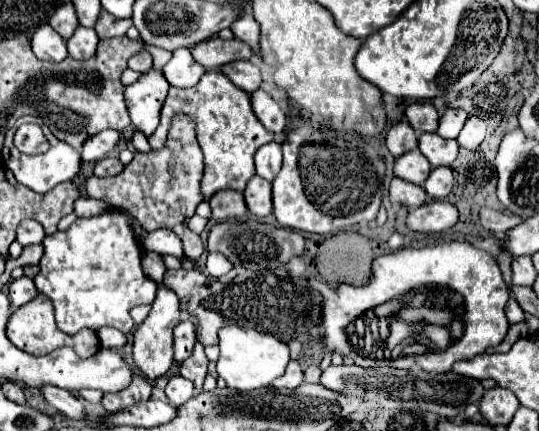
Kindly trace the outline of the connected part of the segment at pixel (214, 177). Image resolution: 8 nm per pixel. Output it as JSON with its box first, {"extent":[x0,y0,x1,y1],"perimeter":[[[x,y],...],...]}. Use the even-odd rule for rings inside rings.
{"extent":[149,72,273,198],"perimeter":[[[205,72],[199,84],[193,88],[169,88],[165,104],[161,108],[161,122],[153,136],[149,136],[149,144],[153,150],[165,146],[167,132],[171,128],[171,118],[177,114],[187,114],[195,118],[195,126],[199,132],[199,146],[205,156],[205,174],[201,182],[201,190],[205,198],[211,198],[215,192],[231,188],[237,192],[245,190],[245,184],[251,176],[255,176],[253,156],[257,148],[273,140],[273,132],[269,132],[251,110],[251,96],[237,88],[225,74],[221,72]]]}

